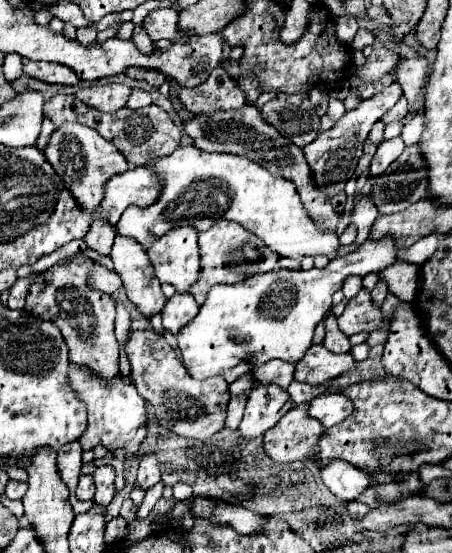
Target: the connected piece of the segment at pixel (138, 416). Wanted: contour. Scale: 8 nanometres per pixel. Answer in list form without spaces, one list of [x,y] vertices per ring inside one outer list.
[[[70,363],[68,377],[70,377],[70,387],[88,409],[88,429],[76,441],[82,445],[84,451],[94,449],[96,445],[104,445],[108,451],[124,449],[126,451],[126,457],[124,457],[126,480],[132,463],[138,459],[140,445],[148,435],[148,413],[146,413],[144,397],[138,393],[132,379],[126,379],[122,373],[118,373],[114,379],[104,379],[86,367]]]

